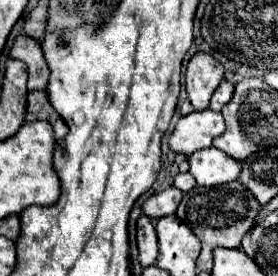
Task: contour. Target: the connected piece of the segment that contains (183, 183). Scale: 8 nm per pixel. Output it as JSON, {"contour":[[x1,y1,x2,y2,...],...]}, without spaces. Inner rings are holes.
{"contour":[[180,173,180,175,176,175,176,179,174,179,174,187,178,187,180,191,190,191,192,187,196,185,196,179,190,175,190,173]]}

